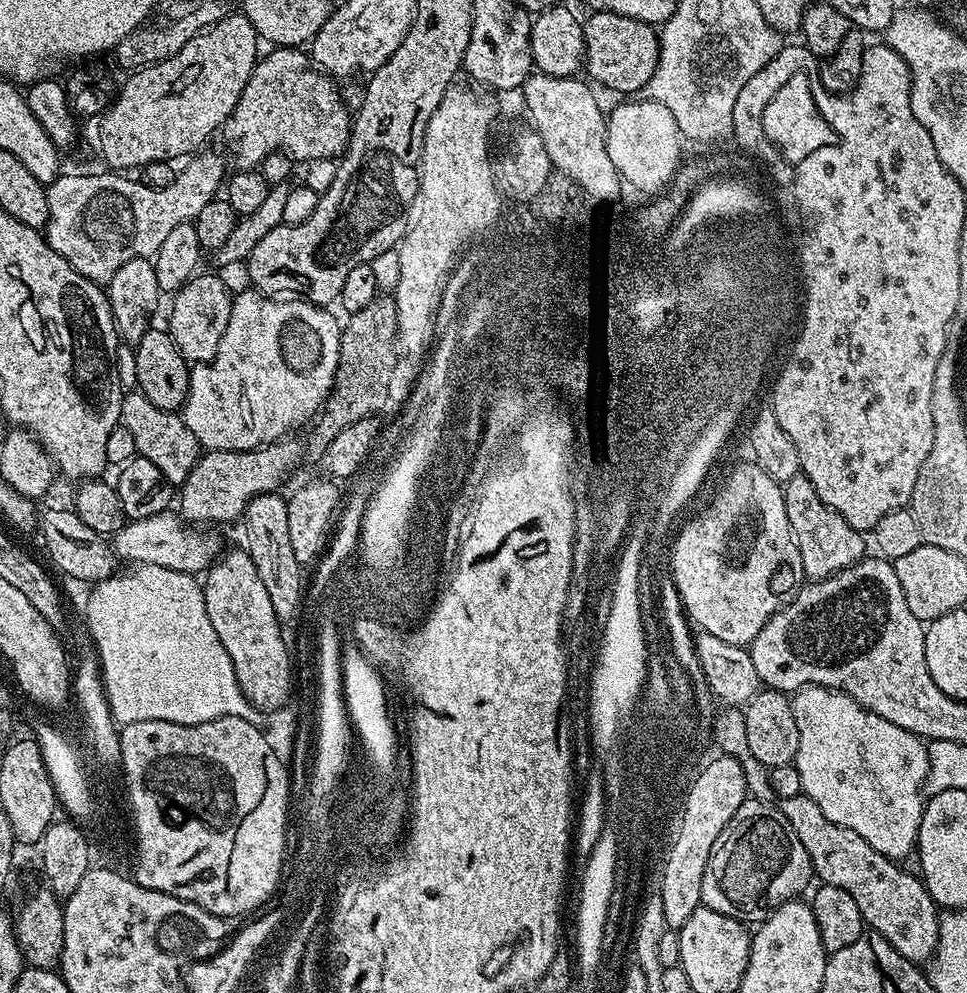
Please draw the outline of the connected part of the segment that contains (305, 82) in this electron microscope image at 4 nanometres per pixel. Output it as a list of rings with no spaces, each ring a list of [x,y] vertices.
[[[273,47],[272,52],[268,52],[259,57],[254,66],[254,70],[250,74],[250,78],[246,82],[246,90],[242,90],[242,98],[238,98],[238,106],[234,106],[232,113],[228,115],[228,121],[224,123],[222,136],[228,143],[228,148],[232,151],[232,156],[236,159],[236,168],[240,170],[252,170],[259,166],[271,152],[285,152],[287,156],[291,156],[293,161],[311,162],[318,159],[339,158],[344,155],[344,149],[348,146],[348,140],[352,137],[352,121],[350,108],[344,105],[344,100],[340,97],[340,92],[336,89],[337,81],[333,79],[327,72],[321,71],[320,68],[313,63],[311,55],[307,51],[301,50],[299,47]]]

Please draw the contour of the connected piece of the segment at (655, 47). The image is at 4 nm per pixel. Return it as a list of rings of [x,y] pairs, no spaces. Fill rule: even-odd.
[[[593,11],[591,15],[589,20],[583,21],[584,68],[586,73],[588,72],[587,79],[593,85],[601,84],[602,87],[609,88],[612,92],[643,93],[660,61],[660,37],[657,29],[653,25],[637,20],[637,18],[623,17],[622,14]]]

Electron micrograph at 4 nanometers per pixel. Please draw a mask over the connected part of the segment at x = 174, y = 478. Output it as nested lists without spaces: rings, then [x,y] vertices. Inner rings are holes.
[[[128,390],[124,394],[120,418],[122,427],[130,430],[134,438],[137,456],[146,458],[146,462],[154,462],[154,466],[162,470],[169,484],[173,486],[184,484],[199,462],[202,449],[198,438],[194,438],[190,426],[186,426],[183,415],[162,410],[154,406],[154,402],[150,402],[150,398],[146,398],[138,390]]]

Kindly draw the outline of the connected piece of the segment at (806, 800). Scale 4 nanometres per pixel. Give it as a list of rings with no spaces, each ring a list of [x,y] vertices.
[[[801,794],[780,800],[778,807],[786,814],[786,822],[794,826],[794,834],[798,834],[798,842],[802,842],[810,858],[813,873],[823,883],[846,890],[858,905],[865,925],[886,938],[902,958],[917,966],[923,965],[923,960],[931,961],[940,937],[941,913],[923,879],[915,871],[907,872],[897,861],[878,854],[854,830],[830,822],[809,796]]]

